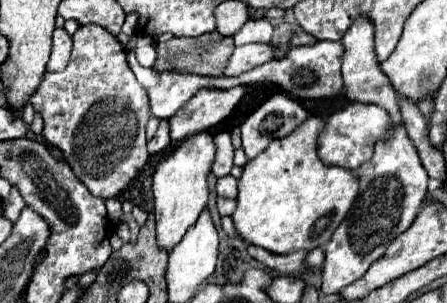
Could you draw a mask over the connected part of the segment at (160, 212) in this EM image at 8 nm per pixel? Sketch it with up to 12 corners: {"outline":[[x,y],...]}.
{"outline":[[209,132],[153,174],[157,244],[171,250],[207,206]]}

